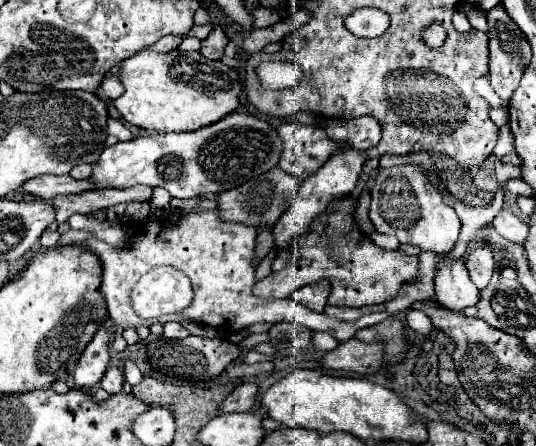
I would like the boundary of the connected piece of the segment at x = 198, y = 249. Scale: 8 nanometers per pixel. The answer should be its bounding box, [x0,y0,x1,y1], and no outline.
[56,209,386,341]

